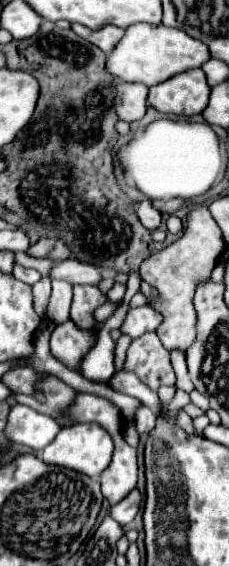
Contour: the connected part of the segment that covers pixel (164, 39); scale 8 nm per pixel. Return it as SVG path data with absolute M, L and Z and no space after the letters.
M132 24L126 28L122 40L114 46L114 50L106 58L106 70L120 78L122 82L142 82L146 86L156 86L162 80L176 76L178 72L200 68L210 58L206 44L188 36L184 30L166 28L166 26L150 26L150 24Z

